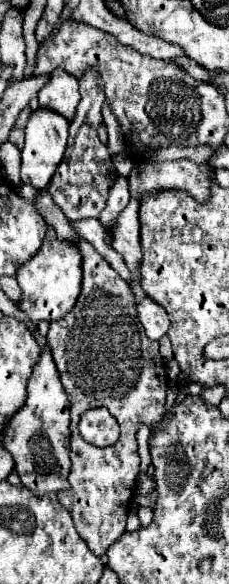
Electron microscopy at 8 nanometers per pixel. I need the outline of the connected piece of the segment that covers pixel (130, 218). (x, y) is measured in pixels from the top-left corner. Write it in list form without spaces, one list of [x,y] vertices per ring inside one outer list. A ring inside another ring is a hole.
[[[130,199],[122,215],[118,217],[118,225],[114,227],[114,243],[112,247],[124,257],[130,271],[138,277],[138,259],[142,259],[142,247],[138,243],[138,199]]]

